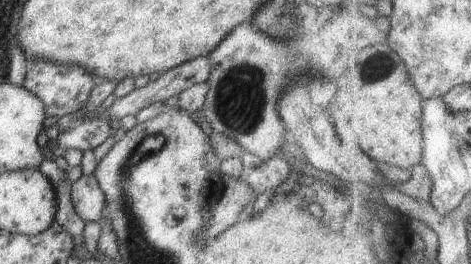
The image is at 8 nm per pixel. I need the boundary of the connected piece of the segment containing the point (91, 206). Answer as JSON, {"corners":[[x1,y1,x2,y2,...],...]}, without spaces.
{"corners":[[81,175,70,183,70,198,76,213,85,223,99,222,103,216,104,194,92,175]]}

